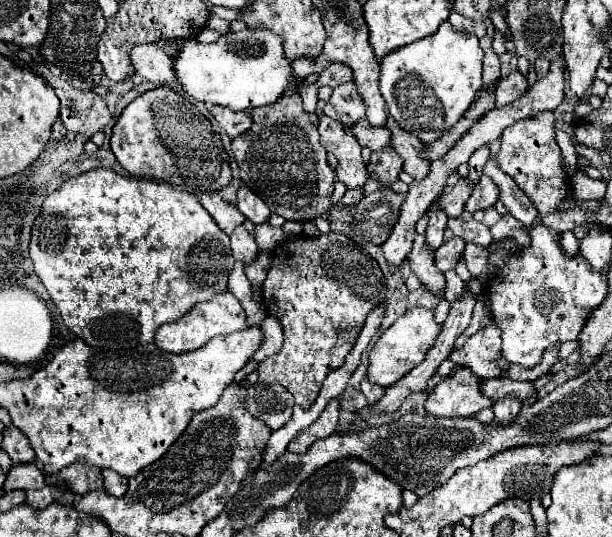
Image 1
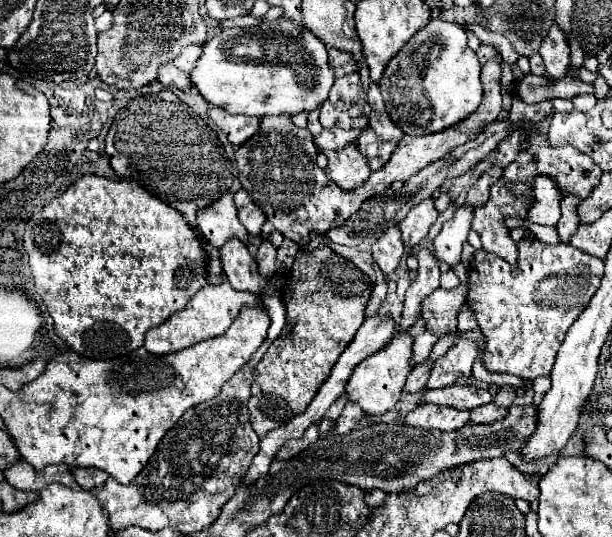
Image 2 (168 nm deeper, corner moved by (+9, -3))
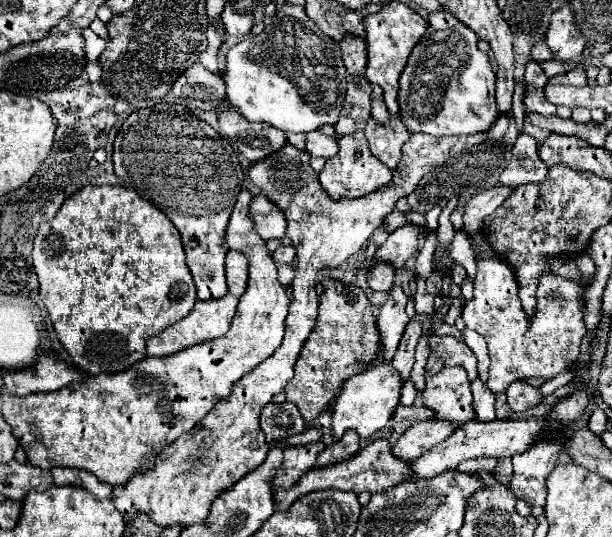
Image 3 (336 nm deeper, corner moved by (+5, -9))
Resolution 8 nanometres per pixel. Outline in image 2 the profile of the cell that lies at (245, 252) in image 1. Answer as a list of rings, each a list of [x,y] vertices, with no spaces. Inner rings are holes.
[[[228,238],[226,244],[218,250],[220,262],[226,280],[236,290],[248,290],[248,292],[262,292],[268,284],[266,278],[260,276],[256,268],[256,260],[250,256],[244,242],[236,238]]]

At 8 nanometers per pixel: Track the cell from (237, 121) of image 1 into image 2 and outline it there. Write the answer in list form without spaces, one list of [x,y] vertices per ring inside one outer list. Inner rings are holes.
[[[212,108],[208,112],[210,120],[226,134],[226,138],[234,144],[240,146],[244,144],[256,130],[258,130],[258,118],[252,116],[242,116],[242,114],[228,114],[220,108]]]

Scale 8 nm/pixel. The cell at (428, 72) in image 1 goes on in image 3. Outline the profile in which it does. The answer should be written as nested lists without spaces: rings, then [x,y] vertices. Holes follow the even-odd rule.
[[[438,10],[428,16],[428,30],[414,46],[400,78],[400,118],[410,132],[426,132],[432,136],[464,136],[488,132],[502,116],[496,106],[496,74],[488,54],[478,50],[478,36],[462,24],[452,12]]]

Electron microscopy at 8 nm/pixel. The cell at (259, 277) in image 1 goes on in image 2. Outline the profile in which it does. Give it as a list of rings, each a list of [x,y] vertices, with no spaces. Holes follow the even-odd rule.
[[[268,240],[260,244],[258,254],[256,254],[256,262],[258,262],[260,274],[264,278],[270,278],[276,272],[276,248]]]

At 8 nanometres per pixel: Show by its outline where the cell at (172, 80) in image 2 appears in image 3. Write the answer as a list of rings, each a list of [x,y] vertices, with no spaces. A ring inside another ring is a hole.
[[[194,64],[174,82],[172,92],[178,98],[216,100],[214,106],[218,106],[224,102],[224,80],[220,74],[208,72],[202,64]]]

